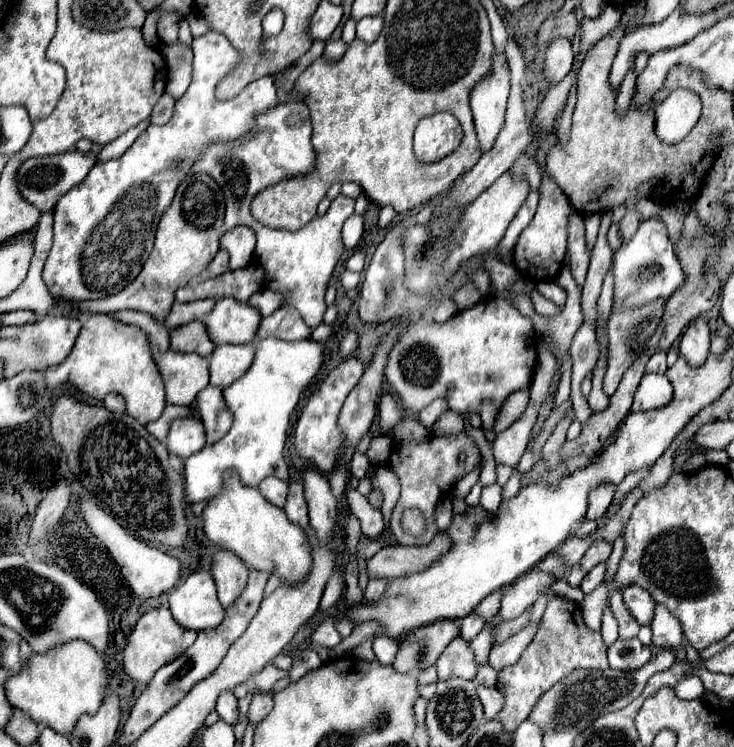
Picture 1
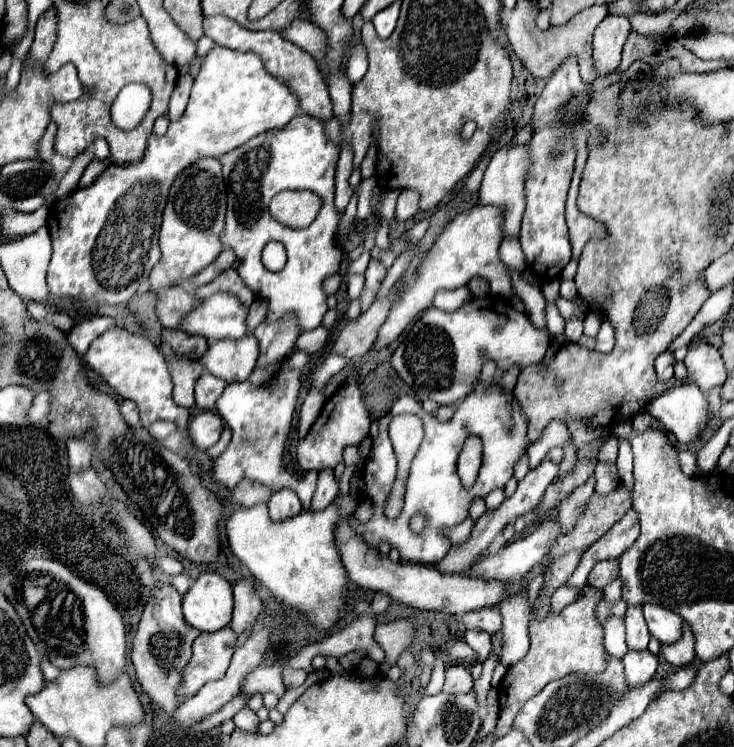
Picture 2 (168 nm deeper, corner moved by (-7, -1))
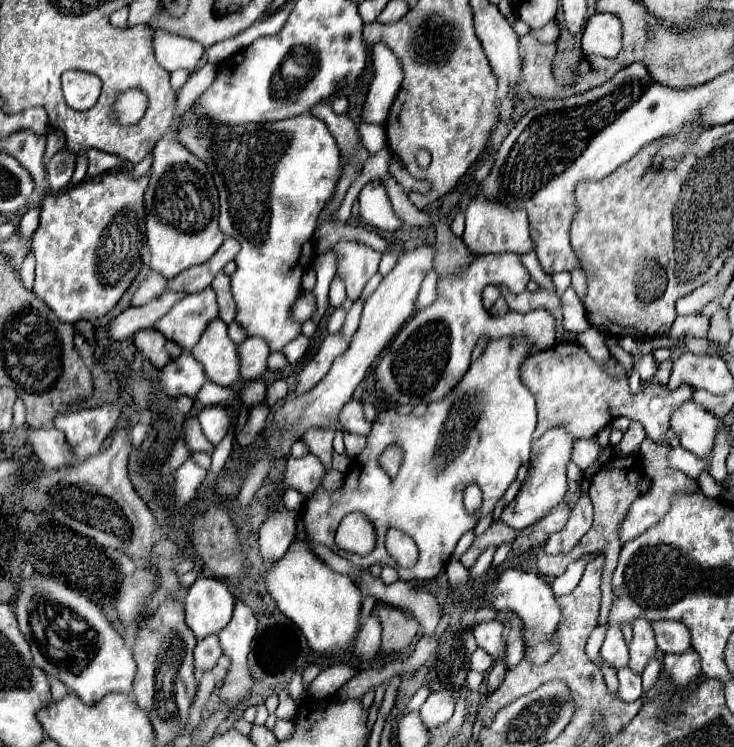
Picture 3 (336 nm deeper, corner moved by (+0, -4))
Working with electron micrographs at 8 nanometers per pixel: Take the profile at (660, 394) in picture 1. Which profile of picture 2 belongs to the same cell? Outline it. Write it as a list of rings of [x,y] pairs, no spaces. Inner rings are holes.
[[[682,383],[656,395],[646,411],[658,419],[680,443],[688,443],[706,427],[708,401],[696,383]]]

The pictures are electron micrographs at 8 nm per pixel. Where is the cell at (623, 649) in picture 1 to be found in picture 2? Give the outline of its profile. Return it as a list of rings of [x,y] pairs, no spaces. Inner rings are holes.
[[[648,649],[644,651],[628,651],[622,657],[624,663],[624,675],[630,687],[638,687],[648,683],[658,667],[658,659],[656,655],[652,655]]]

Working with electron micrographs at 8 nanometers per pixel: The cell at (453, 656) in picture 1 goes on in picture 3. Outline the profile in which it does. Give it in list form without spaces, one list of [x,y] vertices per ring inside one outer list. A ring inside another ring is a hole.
[[[433,692],[421,706],[419,714],[427,730],[435,730],[453,716],[453,692]]]

